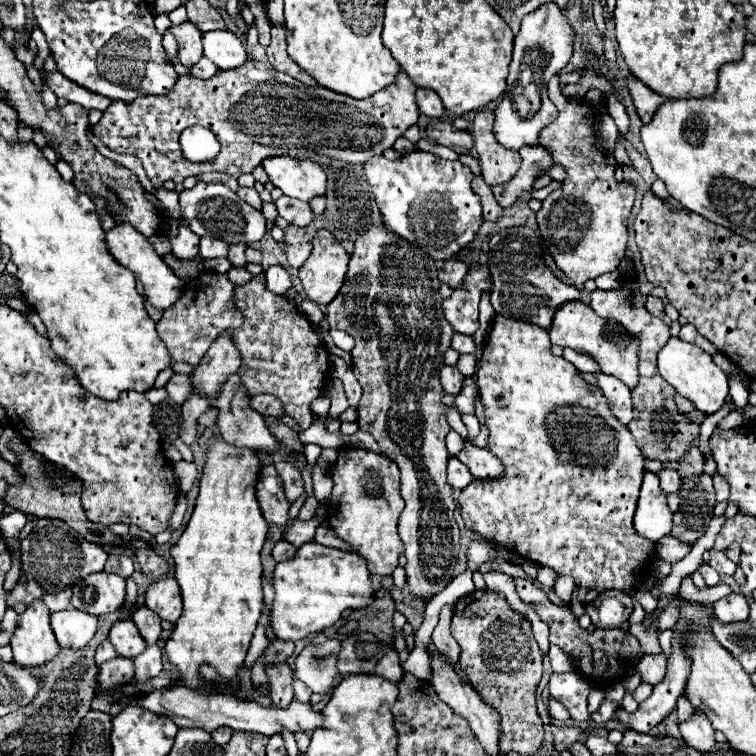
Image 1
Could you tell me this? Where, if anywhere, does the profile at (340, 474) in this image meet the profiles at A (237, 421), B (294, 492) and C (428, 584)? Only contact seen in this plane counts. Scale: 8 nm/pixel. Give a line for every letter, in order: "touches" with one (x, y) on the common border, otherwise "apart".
A: apart
B: apart
C: touches (400, 497)

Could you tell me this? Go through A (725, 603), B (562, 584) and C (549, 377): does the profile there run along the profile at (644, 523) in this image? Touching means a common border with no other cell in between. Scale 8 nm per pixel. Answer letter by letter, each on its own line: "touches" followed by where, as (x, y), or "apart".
A: apart
B: apart
C: touches (634, 514)

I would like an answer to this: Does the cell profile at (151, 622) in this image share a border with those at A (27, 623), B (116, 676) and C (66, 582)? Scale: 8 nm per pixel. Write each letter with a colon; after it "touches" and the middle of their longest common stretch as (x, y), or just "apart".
A: apart
B: apart
C: apart

